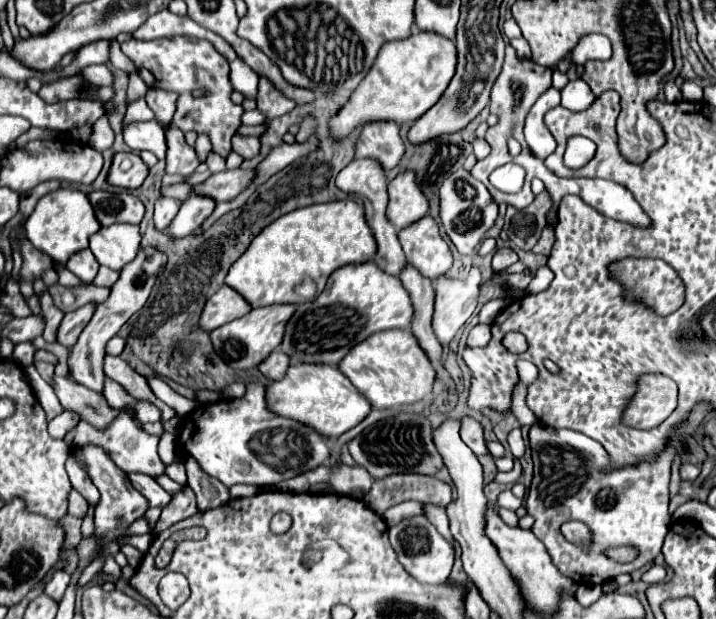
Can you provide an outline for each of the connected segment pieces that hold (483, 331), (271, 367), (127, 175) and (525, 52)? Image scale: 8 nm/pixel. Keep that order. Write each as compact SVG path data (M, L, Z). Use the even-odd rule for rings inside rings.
M478 323L470 335L468 335L468 347L484 347L488 345L492 339L492 333L490 333L490 325L484 325L484 323Z
M274 351L266 361L262 361L258 365L260 373L272 381L278 381L284 377L286 369L288 369L288 357L282 351Z
M116 153L114 161L112 161L112 167L110 167L110 173L108 173L108 183L116 185L116 187L124 187L124 189L138 189L144 183L146 175L148 175L148 167L144 165L144 161L138 155ZM124 159L132 161L132 167L128 171L120 169L120 163Z
M523 37L512 39L510 45L515 49L520 58L530 59L531 49L528 42Z

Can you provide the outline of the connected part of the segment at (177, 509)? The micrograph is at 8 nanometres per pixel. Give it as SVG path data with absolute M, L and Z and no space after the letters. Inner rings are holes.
M186 485L186 489L182 493L178 493L178 495L174 495L172 503L166 509L162 509L162 515L160 515L160 519L158 519L156 529L154 529L152 535L158 535L164 529L168 529L170 525L174 525L174 523L178 523L178 521L182 521L186 517L192 517L196 513L200 513L196 497L194 497L192 489Z

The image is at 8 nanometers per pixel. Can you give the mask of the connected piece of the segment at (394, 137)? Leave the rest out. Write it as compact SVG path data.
M368 121L362 125L354 157L372 157L384 167L384 171L388 171L398 165L404 149L406 147L400 137L400 127L394 121Z

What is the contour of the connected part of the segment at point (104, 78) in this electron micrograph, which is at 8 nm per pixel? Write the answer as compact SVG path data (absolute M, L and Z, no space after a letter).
M88 65L88 67L80 69L80 73L76 73L76 75L92 85L110 85L112 83L112 73L104 65Z

